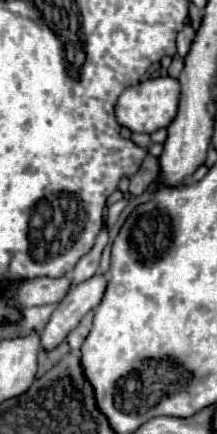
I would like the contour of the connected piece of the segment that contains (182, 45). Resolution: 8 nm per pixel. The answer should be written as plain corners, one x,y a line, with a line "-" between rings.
183,27
183,29
179,31
179,35
177,35
177,53
179,53
181,57
187,55
189,45
191,45
191,41
193,41
193,35
195,35
193,27

